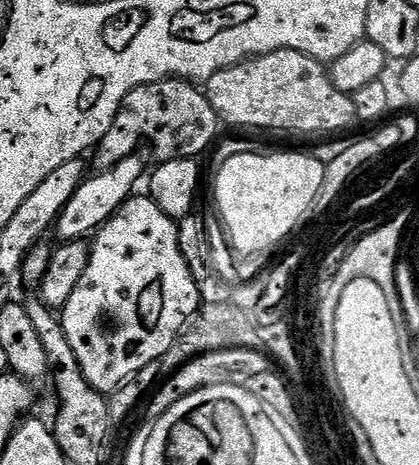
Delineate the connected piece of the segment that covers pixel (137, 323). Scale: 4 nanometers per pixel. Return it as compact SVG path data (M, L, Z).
M141 193L139 195L127 199L109 217L103 227L95 232L90 243L92 252L88 258L86 273L82 273L82 281L78 281L78 289L74 289L74 293L70 293L70 301L66 301L66 305L62 308L62 322L66 333L66 341L70 341L70 349L74 349L74 357L78 357L78 365L82 365L82 373L86 377L86 381L90 381L93 389L101 393L115 393L121 390L129 381L135 380L136 374L142 369L146 369L146 365L155 363L156 360L162 358L166 349L170 349L170 345L174 345L174 341L180 336L180 331L188 324L188 320L193 319L202 306L198 285L194 285L194 277L190 277L190 269L186 269L182 249L178 249L177 220L171 219L166 213L162 213L162 209L158 209L156 202L147 194Z

